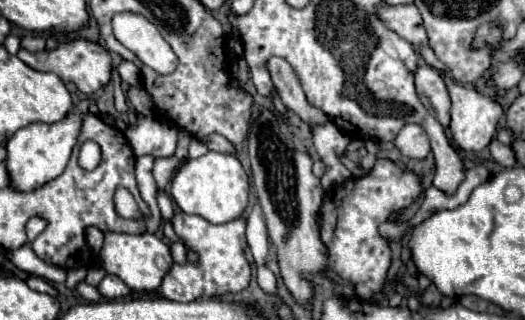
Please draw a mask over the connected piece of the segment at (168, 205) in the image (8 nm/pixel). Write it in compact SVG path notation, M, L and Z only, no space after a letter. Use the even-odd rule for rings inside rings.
M160 192L160 194L158 194L158 206L160 206L162 218L164 218L164 220L172 220L172 216L174 216L172 200L166 196L166 192Z

